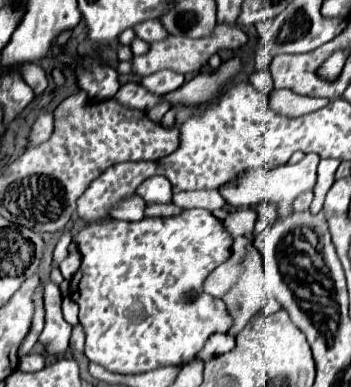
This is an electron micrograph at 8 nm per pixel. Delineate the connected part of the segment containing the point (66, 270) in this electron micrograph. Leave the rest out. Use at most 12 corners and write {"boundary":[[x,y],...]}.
{"boundary":[[74,242],[59,269],[70,281],[81,265],[81,254]]}

